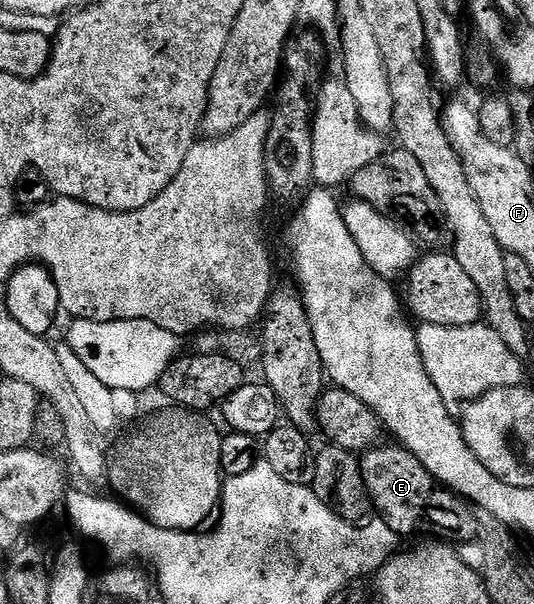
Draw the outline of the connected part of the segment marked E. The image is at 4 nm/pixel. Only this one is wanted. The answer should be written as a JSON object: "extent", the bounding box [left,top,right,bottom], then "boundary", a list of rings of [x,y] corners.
{"extent":[359,445,482,545],"boundary":[[[377,445],[359,456],[368,498],[372,500],[373,508],[377,512],[380,510],[379,518],[388,523],[390,529],[401,537],[421,531],[422,534],[428,535],[424,537],[435,537],[452,545],[475,544],[482,534],[482,528],[479,519],[481,516],[472,504],[442,486],[425,469],[422,461],[418,461],[418,457],[404,446],[384,446]]]}

